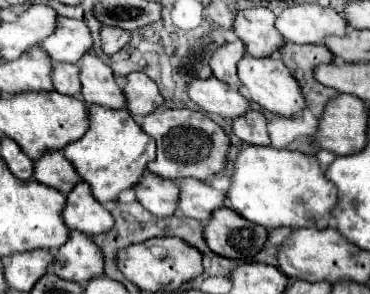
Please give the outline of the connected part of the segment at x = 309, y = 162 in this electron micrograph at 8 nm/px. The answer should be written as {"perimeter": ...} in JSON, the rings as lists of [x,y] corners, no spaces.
{"perimeter":[[[244,146],[234,162],[226,200],[236,214],[266,228],[324,228],[332,218],[330,212],[336,204],[336,188],[326,180],[314,156],[278,150],[274,146]]]}

